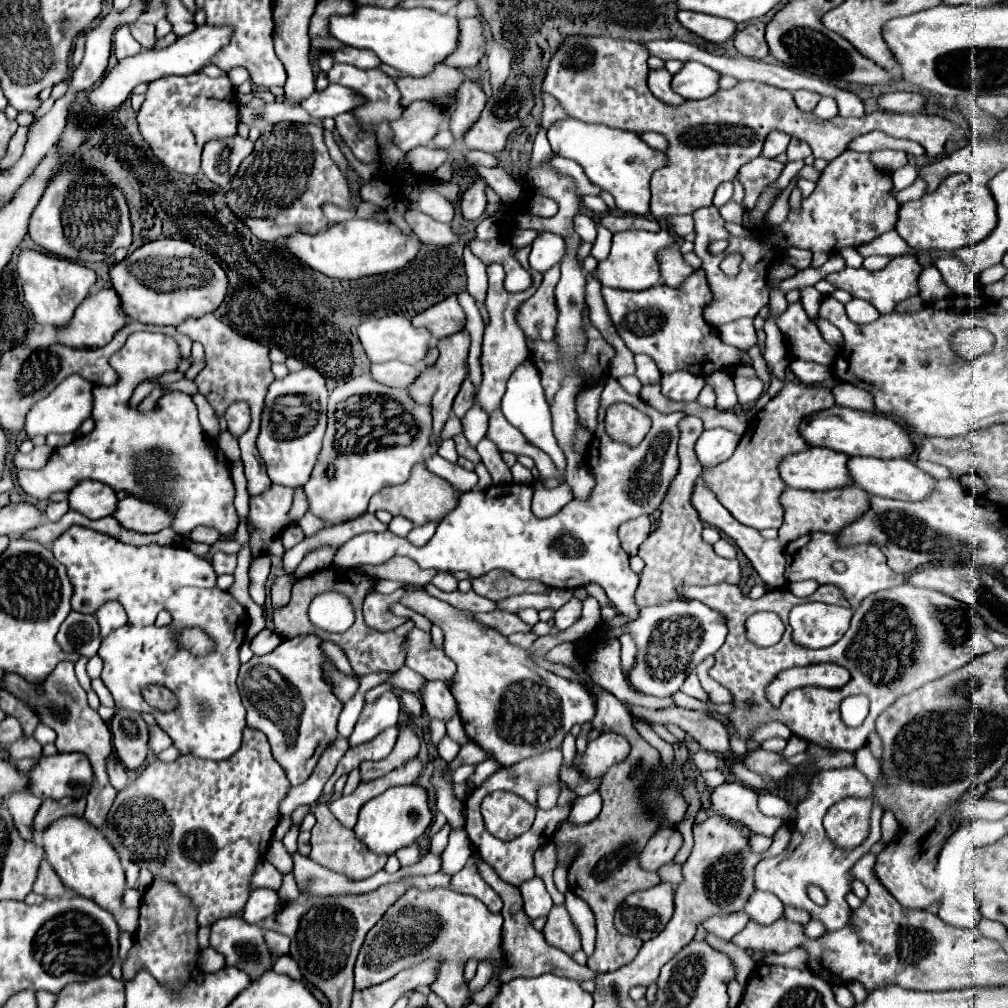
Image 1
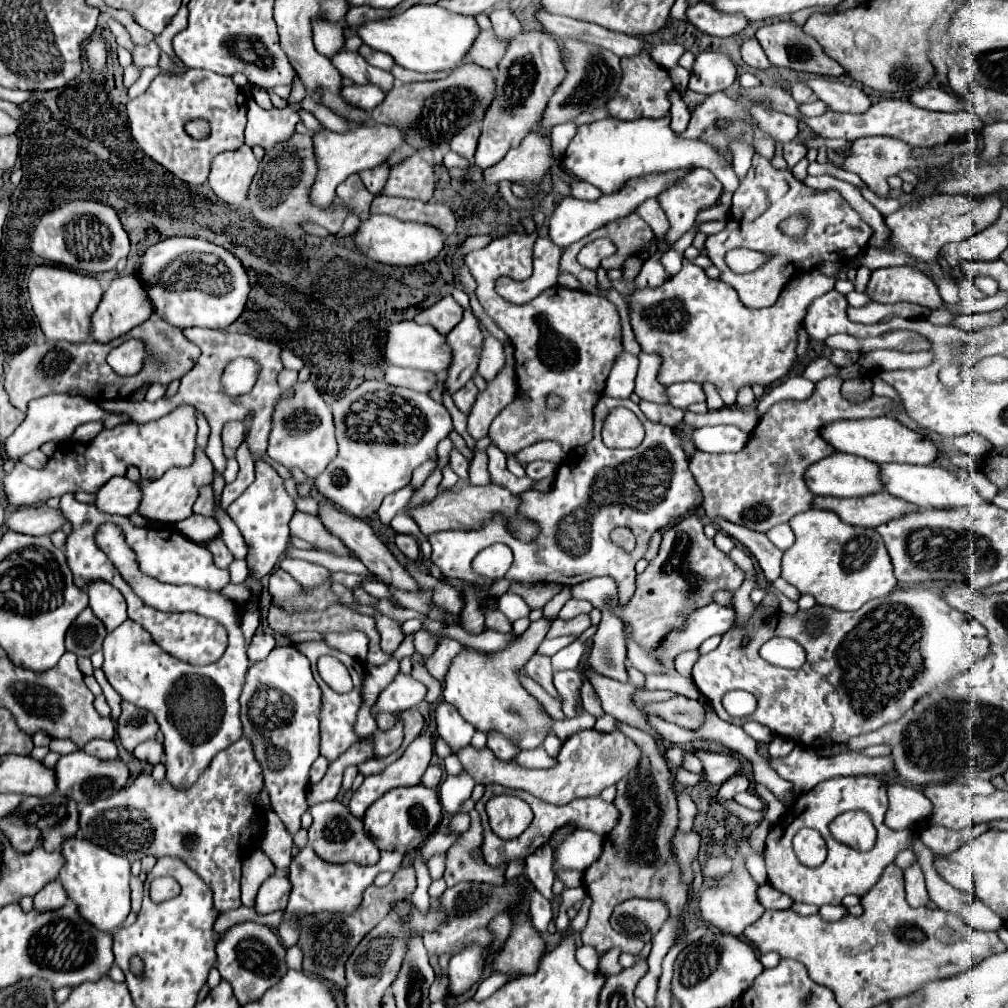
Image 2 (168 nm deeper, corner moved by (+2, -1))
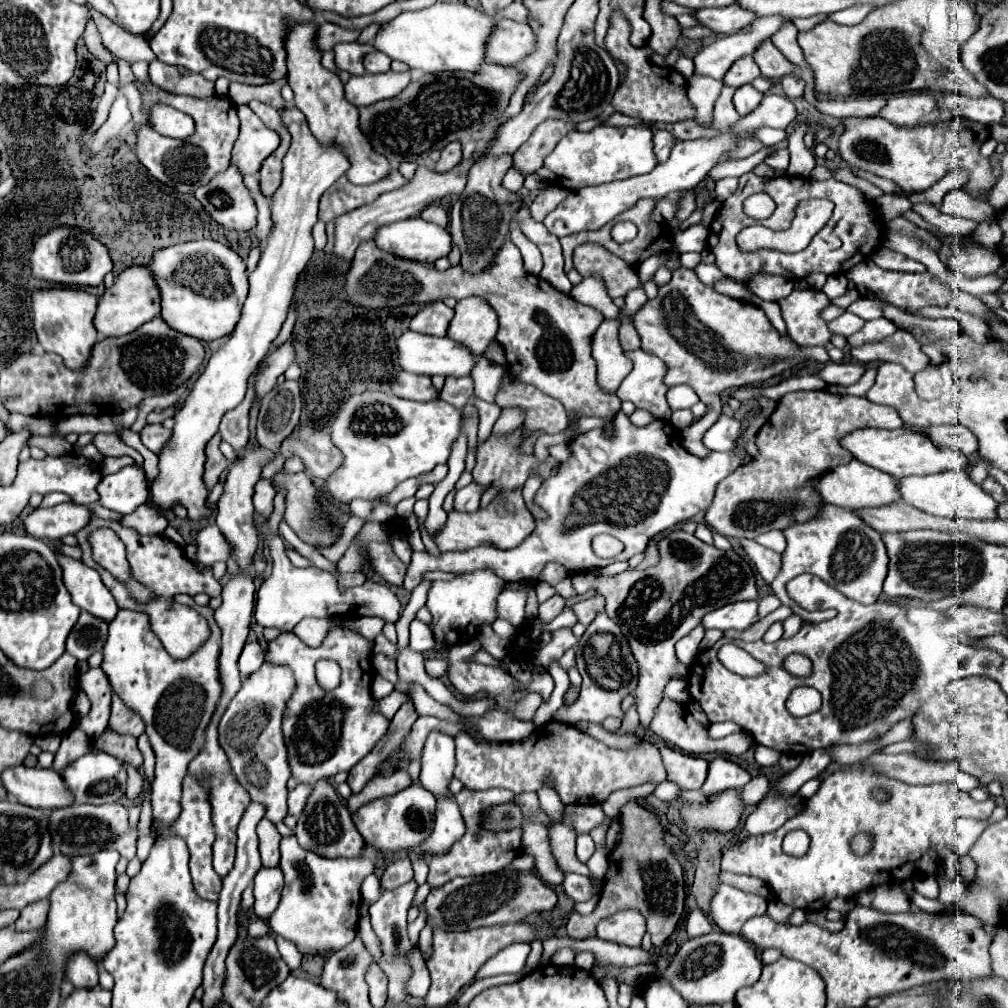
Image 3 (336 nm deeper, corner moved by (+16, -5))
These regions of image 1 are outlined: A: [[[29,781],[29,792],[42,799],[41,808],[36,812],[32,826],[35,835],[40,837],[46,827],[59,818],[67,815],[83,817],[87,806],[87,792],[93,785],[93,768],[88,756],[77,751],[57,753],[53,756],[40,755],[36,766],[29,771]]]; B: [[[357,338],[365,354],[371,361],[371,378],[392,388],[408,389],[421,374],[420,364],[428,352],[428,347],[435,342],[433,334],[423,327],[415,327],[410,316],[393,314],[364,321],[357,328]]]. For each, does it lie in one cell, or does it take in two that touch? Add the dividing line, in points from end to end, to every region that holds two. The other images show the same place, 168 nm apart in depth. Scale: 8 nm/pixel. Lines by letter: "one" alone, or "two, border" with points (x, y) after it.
A: two, border (85, 798), (83, 796), (67, 796), (56, 799), (44, 797), (42, 799)
B: two, border (371, 363), (396, 359), (419, 365)

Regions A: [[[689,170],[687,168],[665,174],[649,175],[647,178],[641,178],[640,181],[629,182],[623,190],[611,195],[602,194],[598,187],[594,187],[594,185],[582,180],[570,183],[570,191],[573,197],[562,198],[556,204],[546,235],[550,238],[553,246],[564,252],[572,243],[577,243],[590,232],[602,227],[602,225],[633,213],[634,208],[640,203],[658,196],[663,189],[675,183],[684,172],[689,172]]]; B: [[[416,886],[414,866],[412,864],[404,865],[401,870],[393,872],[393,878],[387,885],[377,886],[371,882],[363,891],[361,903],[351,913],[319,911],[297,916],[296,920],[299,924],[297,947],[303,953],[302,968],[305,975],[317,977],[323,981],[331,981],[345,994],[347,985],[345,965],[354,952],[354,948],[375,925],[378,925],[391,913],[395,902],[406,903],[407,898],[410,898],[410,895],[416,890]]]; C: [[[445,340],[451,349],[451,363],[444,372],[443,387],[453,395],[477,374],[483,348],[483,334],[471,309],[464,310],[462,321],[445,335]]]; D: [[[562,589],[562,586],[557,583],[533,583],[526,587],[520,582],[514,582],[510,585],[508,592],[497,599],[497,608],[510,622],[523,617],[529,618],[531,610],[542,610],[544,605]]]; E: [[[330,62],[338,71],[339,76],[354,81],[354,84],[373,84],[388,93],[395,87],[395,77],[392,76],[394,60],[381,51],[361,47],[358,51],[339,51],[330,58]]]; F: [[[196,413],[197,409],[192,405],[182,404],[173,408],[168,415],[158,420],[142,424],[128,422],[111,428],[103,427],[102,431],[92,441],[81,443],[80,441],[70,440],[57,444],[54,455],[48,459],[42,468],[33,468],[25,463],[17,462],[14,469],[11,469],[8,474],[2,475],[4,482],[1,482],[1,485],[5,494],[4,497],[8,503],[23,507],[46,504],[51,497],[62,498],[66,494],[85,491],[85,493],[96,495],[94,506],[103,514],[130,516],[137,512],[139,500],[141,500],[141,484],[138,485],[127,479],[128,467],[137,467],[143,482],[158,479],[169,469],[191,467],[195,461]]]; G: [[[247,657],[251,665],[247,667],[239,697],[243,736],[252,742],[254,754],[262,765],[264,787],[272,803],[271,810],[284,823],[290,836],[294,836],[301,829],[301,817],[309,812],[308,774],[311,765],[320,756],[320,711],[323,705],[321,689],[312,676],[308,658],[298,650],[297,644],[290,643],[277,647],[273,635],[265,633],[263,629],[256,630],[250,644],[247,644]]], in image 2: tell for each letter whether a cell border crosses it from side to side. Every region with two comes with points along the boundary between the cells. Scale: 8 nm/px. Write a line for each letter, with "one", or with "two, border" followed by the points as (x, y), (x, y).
A: two, border (603, 194), (594, 200), (573, 197)
B: one
C: one
D: two, border (506, 592), (517, 594), (531, 609)
E: two, border (358, 51), (367, 63), (390, 72)
F: two, border (125, 476), (112, 476), (95, 493)
G: two, border (274, 645), (264, 658), (251, 663)

